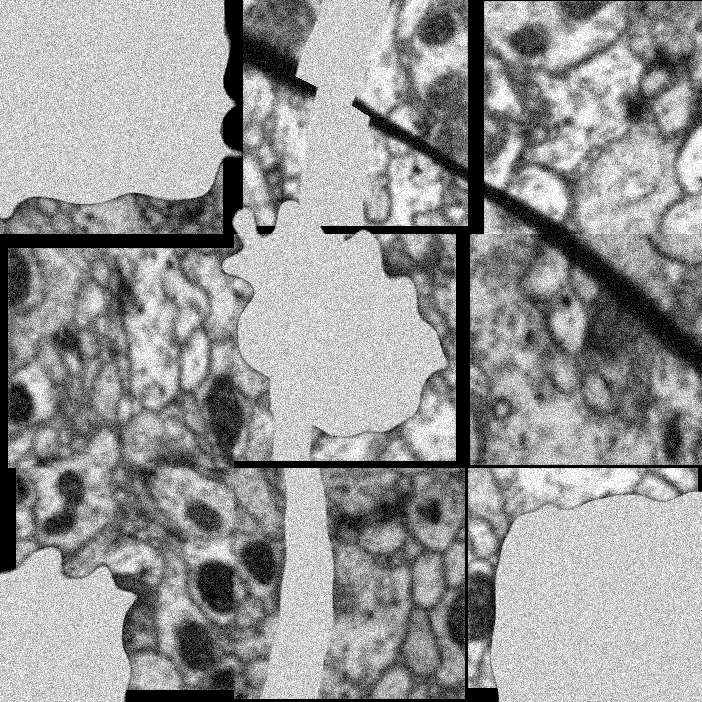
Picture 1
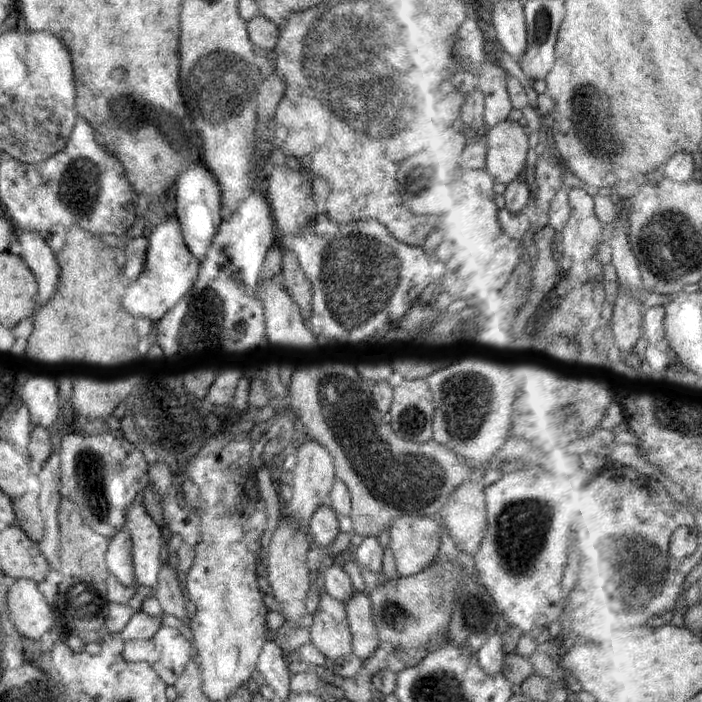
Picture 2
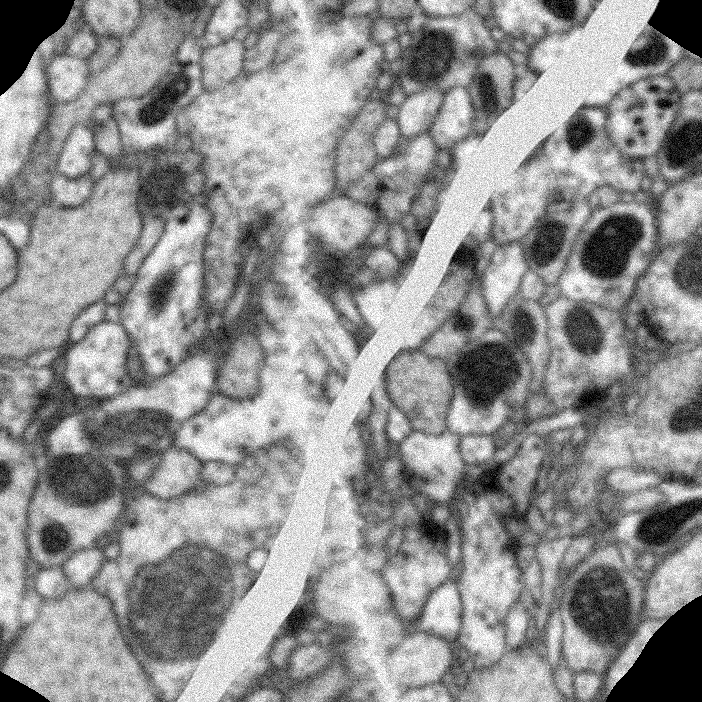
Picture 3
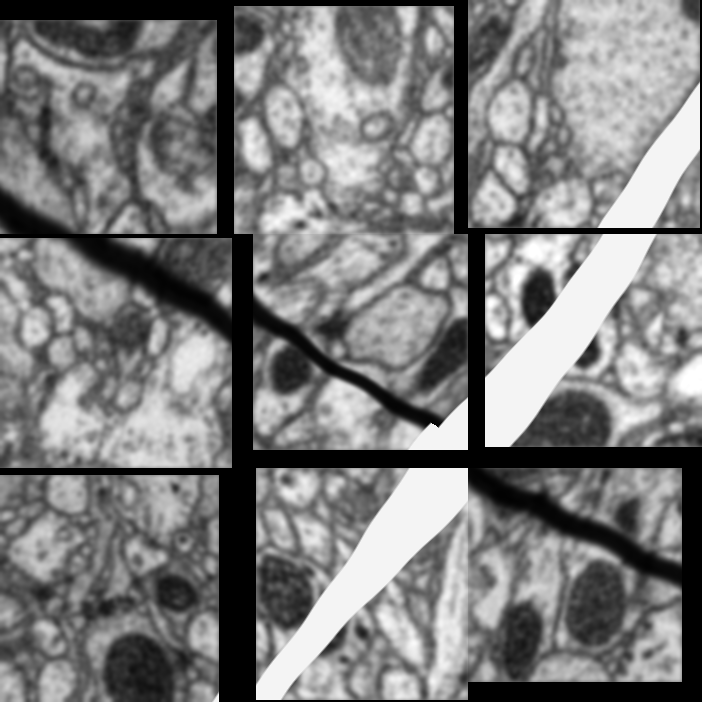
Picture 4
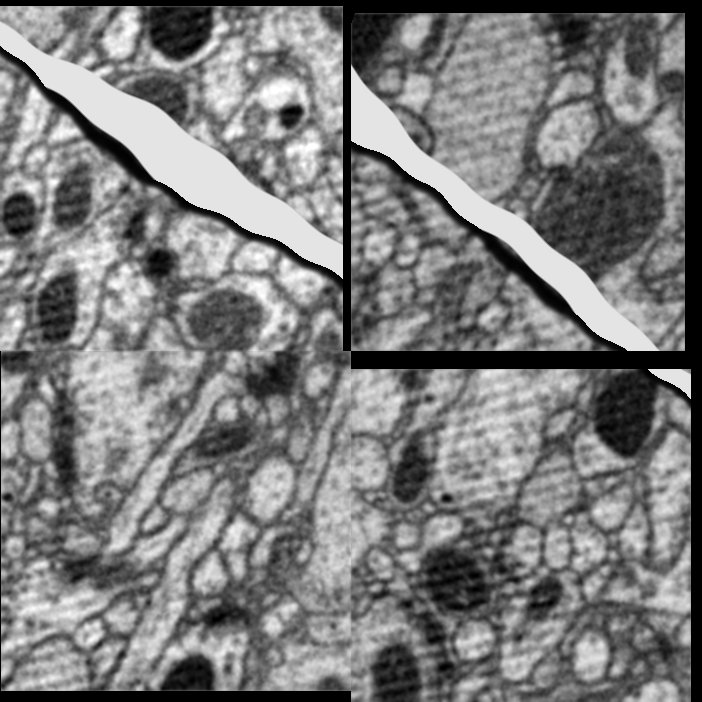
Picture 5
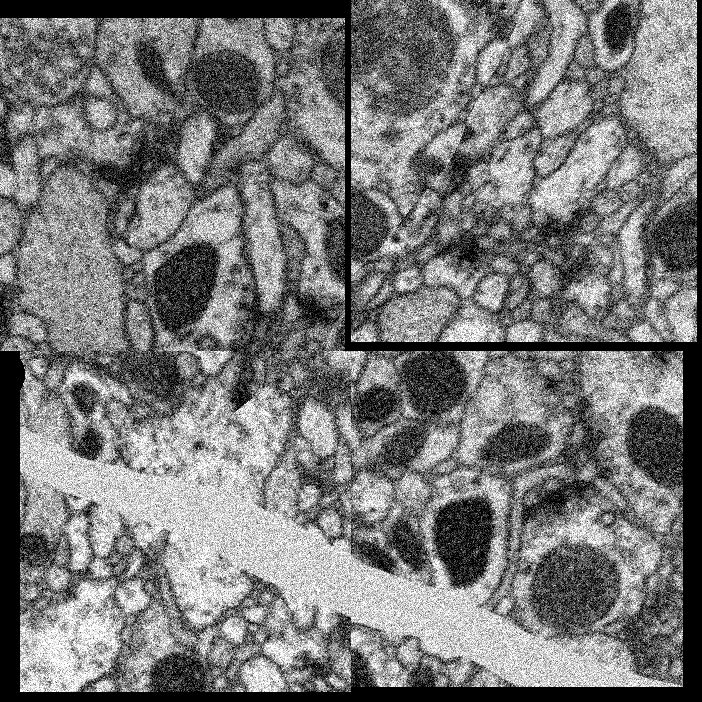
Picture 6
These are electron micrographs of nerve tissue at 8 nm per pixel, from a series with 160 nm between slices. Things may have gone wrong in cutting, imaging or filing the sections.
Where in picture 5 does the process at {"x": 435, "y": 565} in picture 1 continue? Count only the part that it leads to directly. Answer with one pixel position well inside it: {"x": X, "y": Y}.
{"x": 590, "y": 545}

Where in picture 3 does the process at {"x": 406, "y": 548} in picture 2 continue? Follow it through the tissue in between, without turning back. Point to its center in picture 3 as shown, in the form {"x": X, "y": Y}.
{"x": 505, "y": 273}

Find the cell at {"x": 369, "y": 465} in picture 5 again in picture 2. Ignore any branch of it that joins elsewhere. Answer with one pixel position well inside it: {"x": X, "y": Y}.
{"x": 147, "y": 541}

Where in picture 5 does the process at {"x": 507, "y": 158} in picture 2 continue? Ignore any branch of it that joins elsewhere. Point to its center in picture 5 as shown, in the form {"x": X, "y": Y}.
{"x": 272, "y": 484}

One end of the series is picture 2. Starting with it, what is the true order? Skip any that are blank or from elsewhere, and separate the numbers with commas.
2, 6, 3, 1, 4, 5

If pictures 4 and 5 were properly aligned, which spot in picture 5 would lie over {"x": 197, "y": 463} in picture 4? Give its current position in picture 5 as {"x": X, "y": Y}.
{"x": 519, "y": 470}

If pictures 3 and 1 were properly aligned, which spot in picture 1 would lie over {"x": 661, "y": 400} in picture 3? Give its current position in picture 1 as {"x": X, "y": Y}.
{"x": 94, "y": 491}

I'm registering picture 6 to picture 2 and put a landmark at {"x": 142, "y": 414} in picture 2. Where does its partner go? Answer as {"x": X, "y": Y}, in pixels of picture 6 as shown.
{"x": 140, "y": 371}

